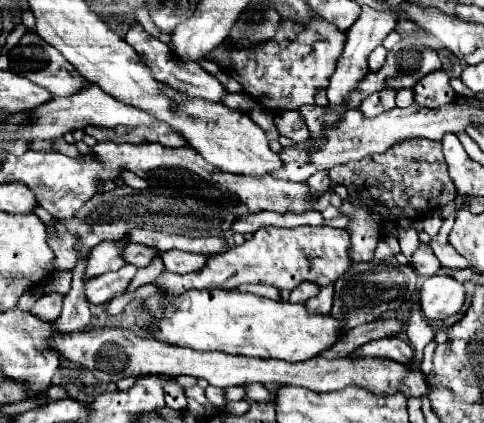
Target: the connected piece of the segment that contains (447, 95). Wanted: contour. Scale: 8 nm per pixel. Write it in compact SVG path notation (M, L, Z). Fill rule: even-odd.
M445 71L429 73L413 87L415 103L425 109L437 109L441 105L451 103L451 95L453 89L449 85L449 77L445 75Z

